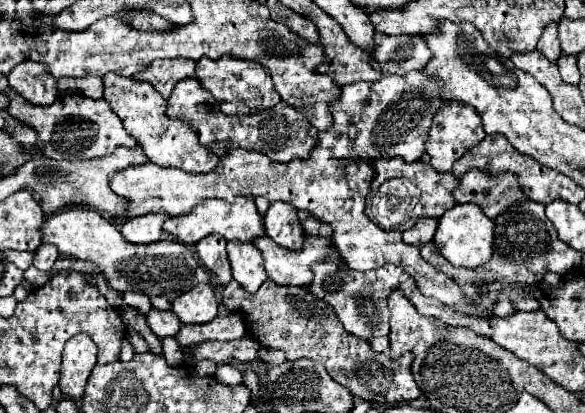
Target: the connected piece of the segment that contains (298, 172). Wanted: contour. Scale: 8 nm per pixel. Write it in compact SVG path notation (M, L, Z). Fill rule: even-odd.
M421 71L381 77L375 83L345 85L341 87L341 95L329 105L333 115L331 127L317 133L317 145L307 159L295 157L289 163L277 163L265 153L233 149L227 157L219 159L217 167L209 173L185 173L181 169L163 169L153 163L145 163L111 175L111 189L129 201L129 211L125 217L121 217L121 223L129 221L131 217L145 215L151 205L155 205L155 211L181 215L191 211L201 199L223 199L233 203L233 199L239 195L249 199L261 195L269 203L283 201L297 211L305 209L321 223L331 225L333 243L351 269L369 271L385 263L399 265L417 281L417 287L423 295L435 297L451 309L473 315L469 305L463 301L463 291L453 285L447 275L439 273L433 265L427 265L427 261L419 257L419 249L403 245L399 231L383 231L365 215L365 197L370 193L370 184L375 177L371 159L421 159L433 115L443 105L447 105L447 101L439 97L439 81L423 75ZM349 125L353 125L359 133L355 139L349 139ZM343 161L357 163L357 167L351 171L343 165Z

